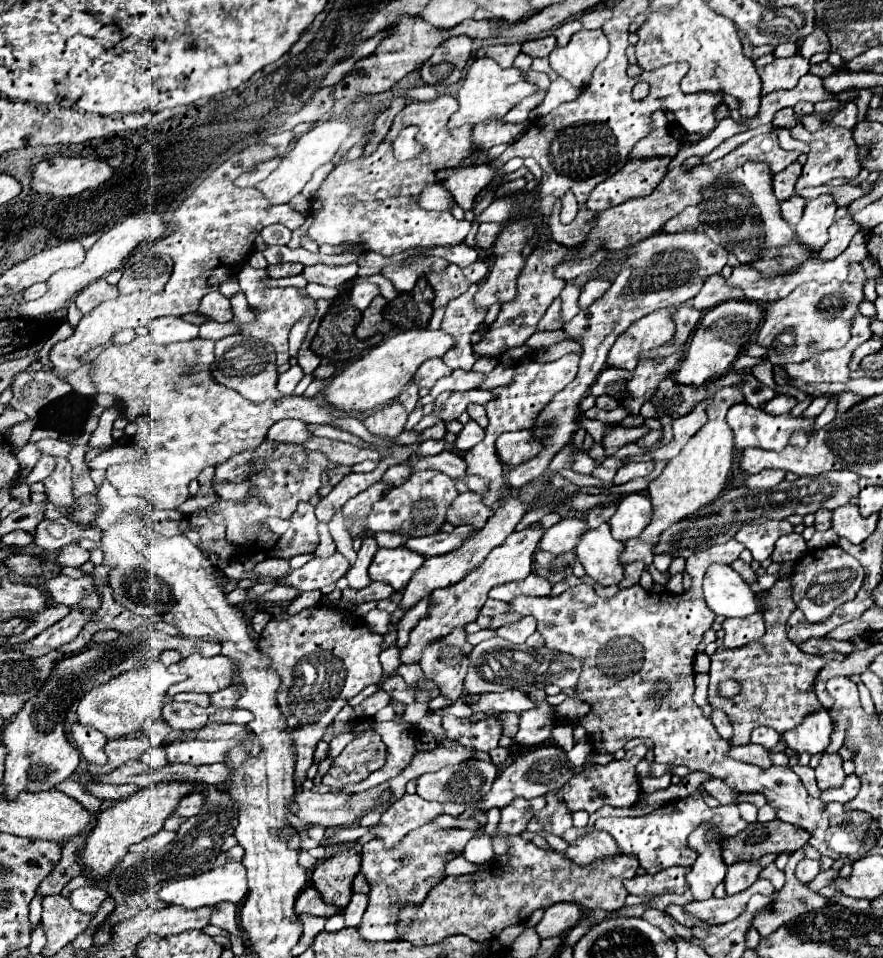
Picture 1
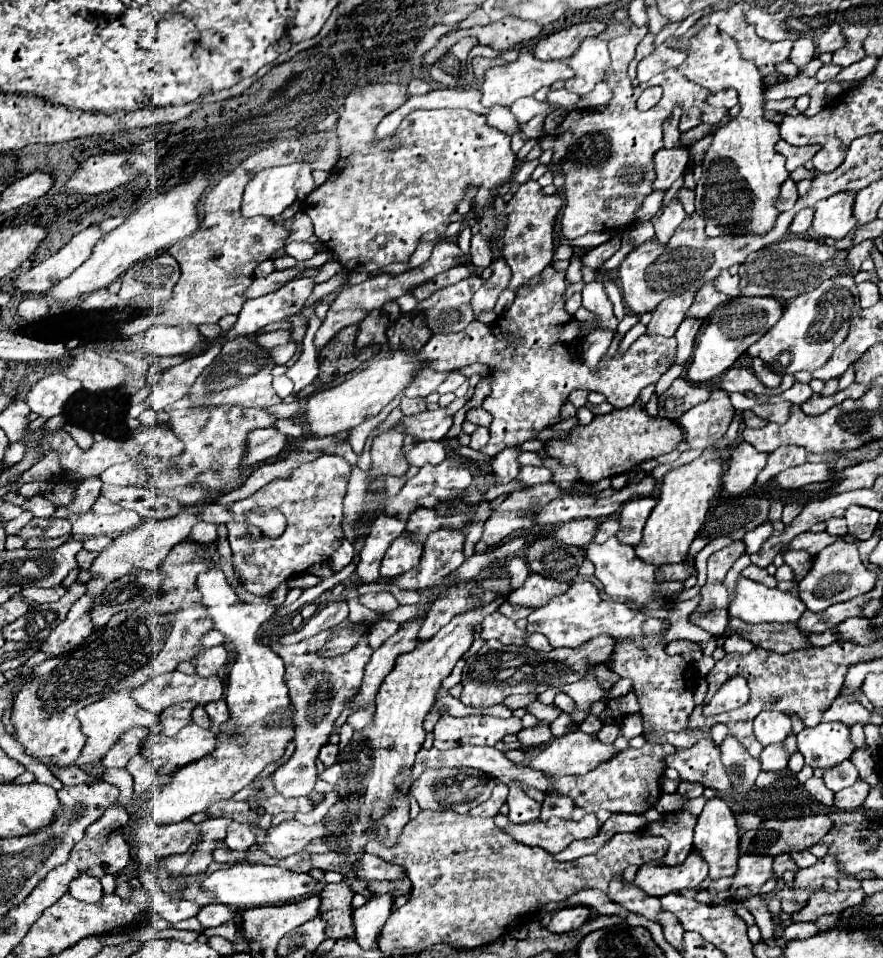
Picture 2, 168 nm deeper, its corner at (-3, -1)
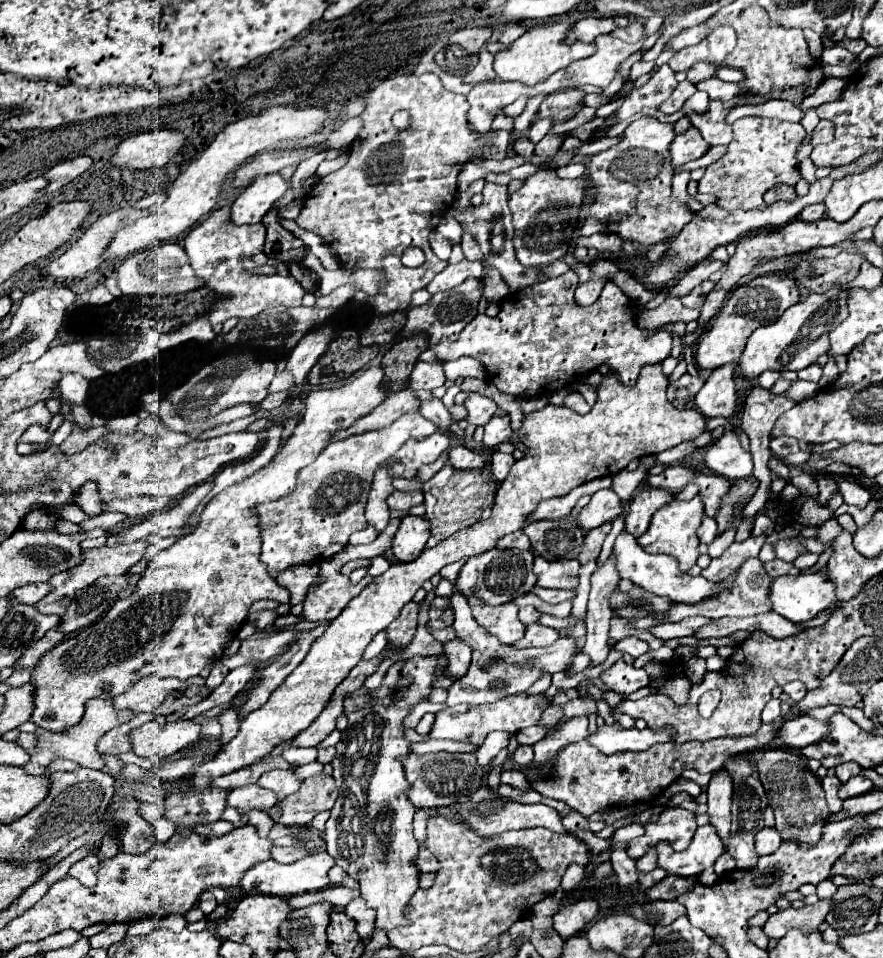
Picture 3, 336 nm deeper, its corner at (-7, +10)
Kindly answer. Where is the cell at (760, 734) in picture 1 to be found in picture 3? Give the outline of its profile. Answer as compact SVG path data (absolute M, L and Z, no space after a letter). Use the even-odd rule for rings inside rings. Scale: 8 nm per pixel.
M772 698L772 700L764 706L762 722L764 722L764 724L774 724L778 718L780 718L780 700L774 700L774 698Z

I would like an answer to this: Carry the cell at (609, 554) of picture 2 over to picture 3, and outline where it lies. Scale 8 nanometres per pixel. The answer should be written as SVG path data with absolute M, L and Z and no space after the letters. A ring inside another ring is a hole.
M620 532L616 536L616 542L614 542L614 548L612 548L612 556L610 556L614 562L616 562L616 570L620 574L620 578L626 578L626 580L632 580L636 586L656 594L656 596L666 596L670 598L672 602L684 602L684 604L696 604L700 600L704 600L706 596L712 594L712 586L714 582L708 582L704 576L690 576L682 570L678 570L678 562L676 558L670 558L666 554L648 554L640 548L638 540L628 534L628 532Z

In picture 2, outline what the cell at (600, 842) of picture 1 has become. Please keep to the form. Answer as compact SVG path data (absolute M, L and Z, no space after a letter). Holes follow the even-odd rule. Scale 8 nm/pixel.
M590 813L590 815L584 815L584 819L578 823L558 819L558 817L550 817L548 821L536 819L536 821L528 821L526 825L508 823L504 827L504 833L514 837L514 841L542 847L554 855L566 849L572 841L590 839L598 835L598 827L600 827L600 821L596 819L596 815Z

